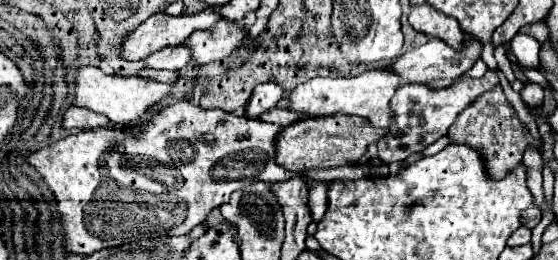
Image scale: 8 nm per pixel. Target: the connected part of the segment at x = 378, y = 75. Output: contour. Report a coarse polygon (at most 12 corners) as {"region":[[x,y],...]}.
{"region":[[385,69],[351,79],[315,77],[285,99],[311,117],[359,115],[393,121],[401,79]]}

